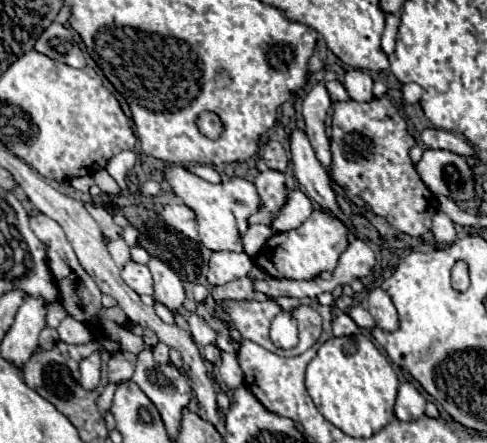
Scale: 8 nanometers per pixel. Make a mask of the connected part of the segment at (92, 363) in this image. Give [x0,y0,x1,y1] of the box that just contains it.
[79,354,99,390]

